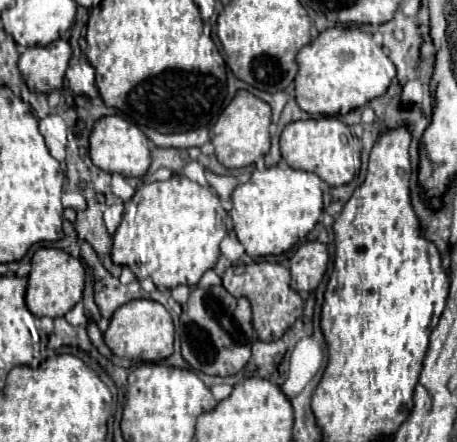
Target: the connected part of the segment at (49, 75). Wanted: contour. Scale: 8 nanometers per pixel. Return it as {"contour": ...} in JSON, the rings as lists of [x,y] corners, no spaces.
{"contour":[[[57,40],[49,46],[31,46],[19,56],[19,70],[31,92],[49,94],[61,90],[69,58],[71,46],[67,40]]]}

